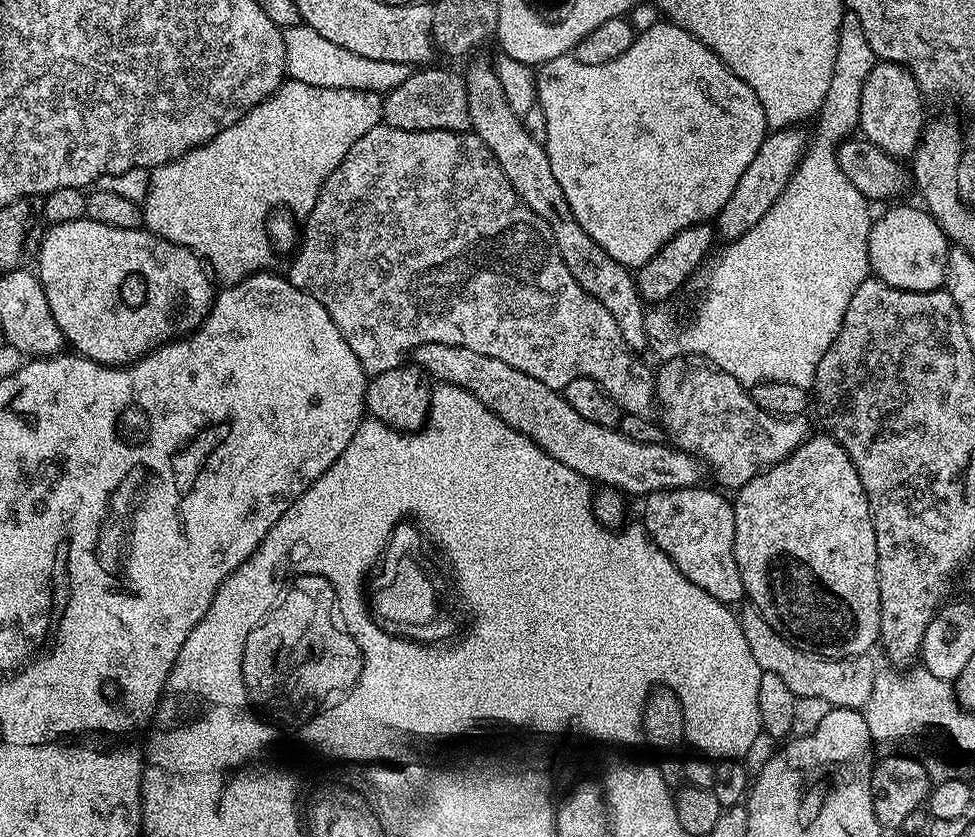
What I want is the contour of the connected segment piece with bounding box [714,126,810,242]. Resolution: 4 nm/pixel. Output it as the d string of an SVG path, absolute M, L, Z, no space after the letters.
M793 126L772 130L765 135L758 154L754 154L754 162L746 166L742 178L738 178L738 186L734 186L734 194L730 194L726 206L722 206L720 215L714 221L714 228L719 239L721 236L724 242L731 242L742 238L742 234L746 234L750 226L766 218L770 206L774 206L782 190L786 190L794 170L800 164L800 159L803 158L810 143L809 133L804 133L804 130L803 127Z

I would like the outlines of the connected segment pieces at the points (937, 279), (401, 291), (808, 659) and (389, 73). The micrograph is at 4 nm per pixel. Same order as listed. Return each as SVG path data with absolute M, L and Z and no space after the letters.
M900 204L877 215L868 235L868 266L871 275L898 290L938 292L945 287L950 241L938 222L923 207Z
M383 122L376 124L370 130L366 130L366 134L362 134L362 138L358 138L358 142L354 142L354 146L350 146L346 158L342 158L342 162L328 175L322 190L315 193L314 200L316 200L316 205L313 206L312 213L308 216L308 225L303 225L302 239L291 257L293 259L292 265L289 266L288 272L286 271L286 279L298 290L313 296L324 307L326 314L330 314L330 318L334 322L334 326L338 326L342 338L346 338L350 350L354 350L365 377L371 378L385 374L390 367L390 362L403 361L400 359L407 352L409 355L418 346L438 342L446 346L462 346L466 350L474 350L477 354L486 354L490 358L498 358L498 362L506 362L506 366L514 366L514 370L522 370L522 374L530 374L530 378L538 378L538 382L546 382L546 386L557 390L563 390L570 382L574 382L574 378L590 378L594 382L598 382L598 386L602 386L602 390L606 390L606 394L610 398L614 398L614 402L619 406L621 413L646 416L653 411L656 395L653 369L648 369L640 361L641 357L628 348L626 338L622 338L622 330L618 330L618 322L614 322L614 314L610 314L610 310L606 310L606 306L602 306L602 302L598 302L598 298L586 294L586 290L582 290L582 286L578 286L578 282L574 282L574 274L570 274L570 270L566 270L566 262L562 262L562 254L554 242L554 234L550 230L550 226L545 220L538 218L538 214L534 214L534 210L530 210L530 206L526 206L526 202L522 202L522 198L518 198L514 186L510 186L510 178L506 178L506 174L502 174L502 166L498 166L498 158L488 149L486 142L482 142L482 138L476 136L475 132L471 130L466 132L447 132L446 130L415 132L414 130L398 130Z
M744 607L738 612L742 634L746 634L746 642L750 642L750 654L754 654L754 662L758 662L761 672L778 674L778 678L782 678L782 682L786 682L786 686L790 686L798 698L826 698L833 708L863 709L870 698L870 690L874 690L878 675L878 667L871 660L871 655L828 660L824 656L815 656L813 652L803 652L782 638L782 634L775 632L757 608Z
M301 22L293 28L283 29L284 45L288 55L287 75L298 82L323 88L349 88L387 94L393 92L410 75L409 65L402 62L378 62L374 58L362 58L362 54L350 54L342 46L334 46L327 38L322 38L313 28Z

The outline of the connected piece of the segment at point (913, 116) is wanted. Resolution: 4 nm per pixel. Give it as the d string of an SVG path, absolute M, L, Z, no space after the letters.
M880 60L864 79L859 131L865 140L880 147L886 154L895 158L911 157L926 123L923 102L918 82L905 65L895 64L893 60Z

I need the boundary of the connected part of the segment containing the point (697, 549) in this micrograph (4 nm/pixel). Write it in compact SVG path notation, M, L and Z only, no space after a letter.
M705 486L695 488L675 488L674 490L661 490L652 492L643 501L644 517L642 523L648 537L671 558L674 566L694 586L702 586L710 598L729 606L736 606L745 599L744 587L742 586L742 574L738 574L738 562L734 562L734 504L731 499L723 496L725 493L711 492Z

